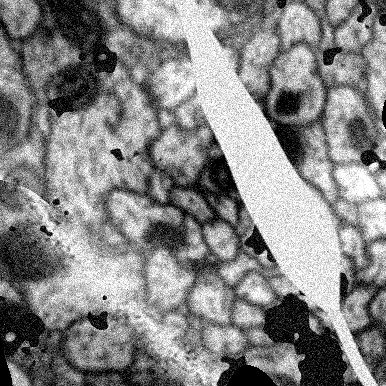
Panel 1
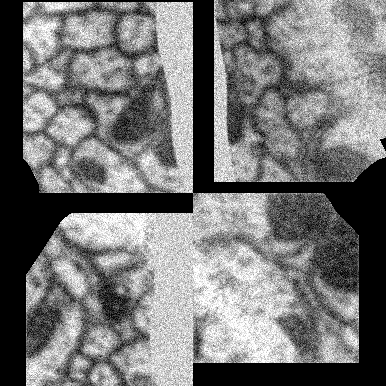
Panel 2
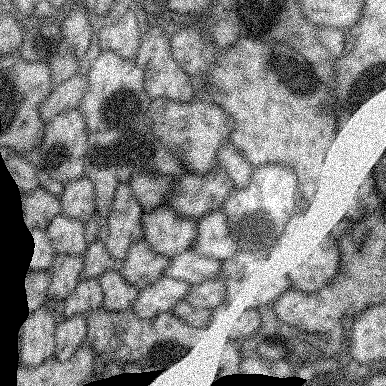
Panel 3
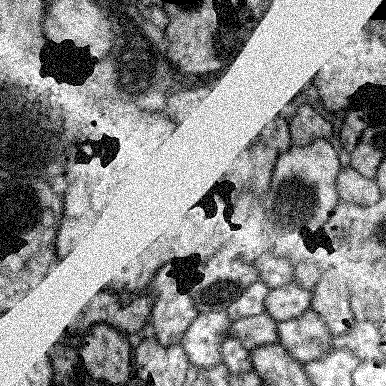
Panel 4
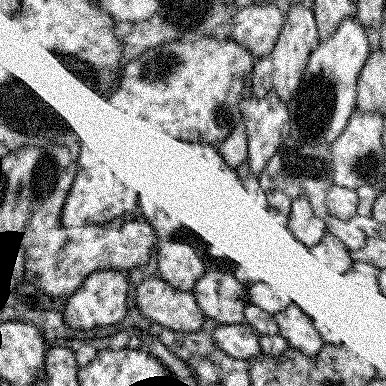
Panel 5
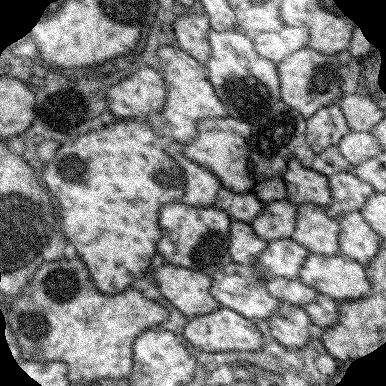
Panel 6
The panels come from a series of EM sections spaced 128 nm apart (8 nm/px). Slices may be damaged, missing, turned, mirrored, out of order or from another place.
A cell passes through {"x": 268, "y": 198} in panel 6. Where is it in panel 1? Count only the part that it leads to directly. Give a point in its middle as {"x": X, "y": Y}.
{"x": 226, "y": 208}

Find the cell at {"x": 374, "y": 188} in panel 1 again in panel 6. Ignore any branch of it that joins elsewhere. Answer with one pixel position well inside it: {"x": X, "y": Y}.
{"x": 318, "y": 130}

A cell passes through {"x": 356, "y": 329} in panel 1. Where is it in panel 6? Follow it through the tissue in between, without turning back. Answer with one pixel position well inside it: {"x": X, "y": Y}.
{"x": 359, "y": 239}

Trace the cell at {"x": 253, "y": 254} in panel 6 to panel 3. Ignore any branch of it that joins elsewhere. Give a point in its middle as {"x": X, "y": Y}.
{"x": 215, "y": 245}

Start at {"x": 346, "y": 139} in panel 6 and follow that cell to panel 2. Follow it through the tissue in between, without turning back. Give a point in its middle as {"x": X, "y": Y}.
{"x": 32, "y": 114}

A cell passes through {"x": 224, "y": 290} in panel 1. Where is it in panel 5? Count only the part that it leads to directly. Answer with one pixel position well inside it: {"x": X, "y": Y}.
{"x": 220, "y": 294}

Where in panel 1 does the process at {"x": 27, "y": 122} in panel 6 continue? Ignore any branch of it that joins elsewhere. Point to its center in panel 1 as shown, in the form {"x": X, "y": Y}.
{"x": 19, "y": 13}

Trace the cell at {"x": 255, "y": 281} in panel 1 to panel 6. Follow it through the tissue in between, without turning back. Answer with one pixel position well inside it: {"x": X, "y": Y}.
{"x": 282, "y": 258}

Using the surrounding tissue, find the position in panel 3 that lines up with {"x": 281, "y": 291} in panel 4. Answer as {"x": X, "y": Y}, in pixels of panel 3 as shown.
{"x": 184, "y": 223}

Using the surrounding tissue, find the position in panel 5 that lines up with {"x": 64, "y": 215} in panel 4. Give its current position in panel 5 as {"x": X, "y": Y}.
{"x": 83, "y": 173}

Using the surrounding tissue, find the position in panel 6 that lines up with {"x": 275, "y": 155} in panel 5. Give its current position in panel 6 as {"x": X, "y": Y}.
{"x": 247, "y": 151}

